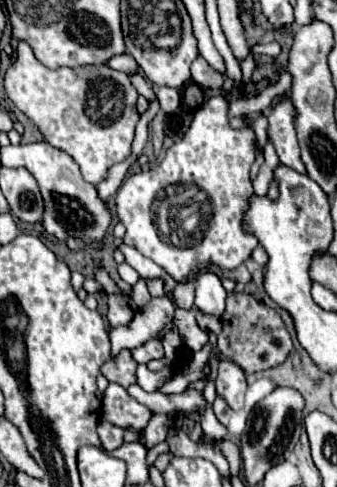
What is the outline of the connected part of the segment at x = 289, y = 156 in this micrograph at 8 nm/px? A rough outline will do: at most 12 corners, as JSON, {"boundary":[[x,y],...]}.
{"boundary":[[291,100],[269,114],[269,136],[281,164],[307,174],[299,156]]}

